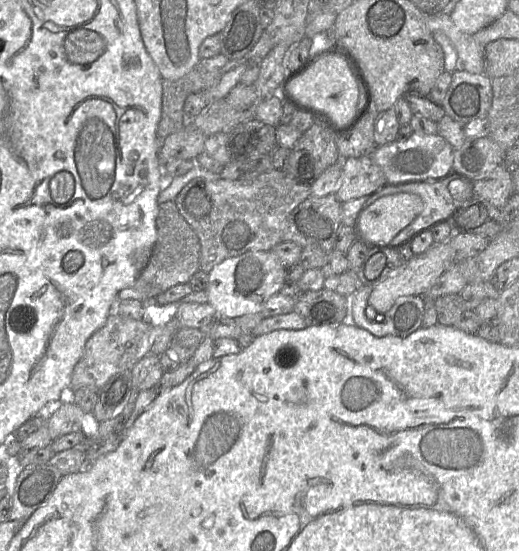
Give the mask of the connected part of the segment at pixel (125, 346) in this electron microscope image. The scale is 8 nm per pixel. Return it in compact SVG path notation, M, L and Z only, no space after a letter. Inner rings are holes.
M110 314L106 323L87 340L83 355L72 373L72 390L75 392L87 387L98 389L99 393L112 376L120 372L131 371L140 359L151 353L150 349L159 335L159 329L160 327L153 327L142 320Z

